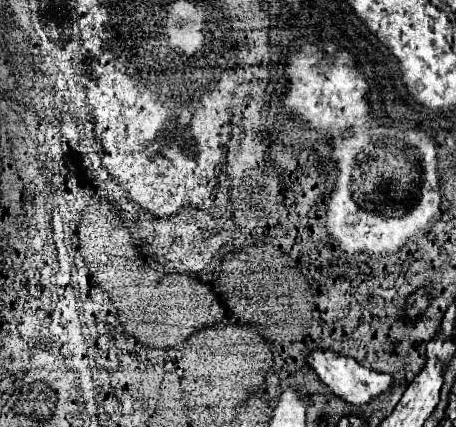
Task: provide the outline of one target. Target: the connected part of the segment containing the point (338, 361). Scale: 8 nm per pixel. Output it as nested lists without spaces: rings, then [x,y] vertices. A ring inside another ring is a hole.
[[[313,350],[311,356],[307,358],[307,362],[319,374],[319,378],[333,390],[333,394],[337,394],[339,398],[343,398],[345,402],[349,402],[353,406],[367,406],[391,388],[391,374],[367,370],[349,356],[339,356],[339,354],[325,352],[325,350]]]

